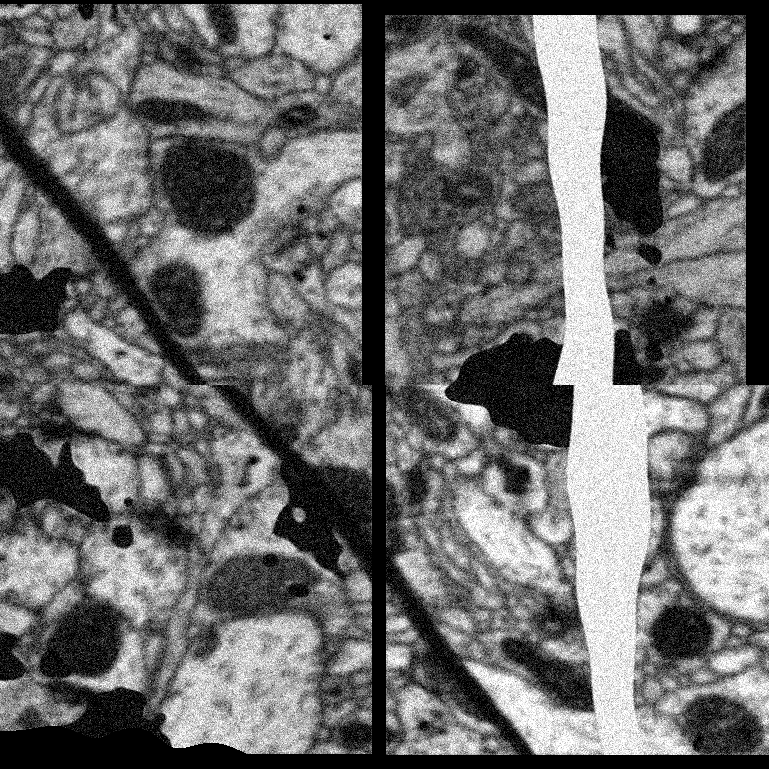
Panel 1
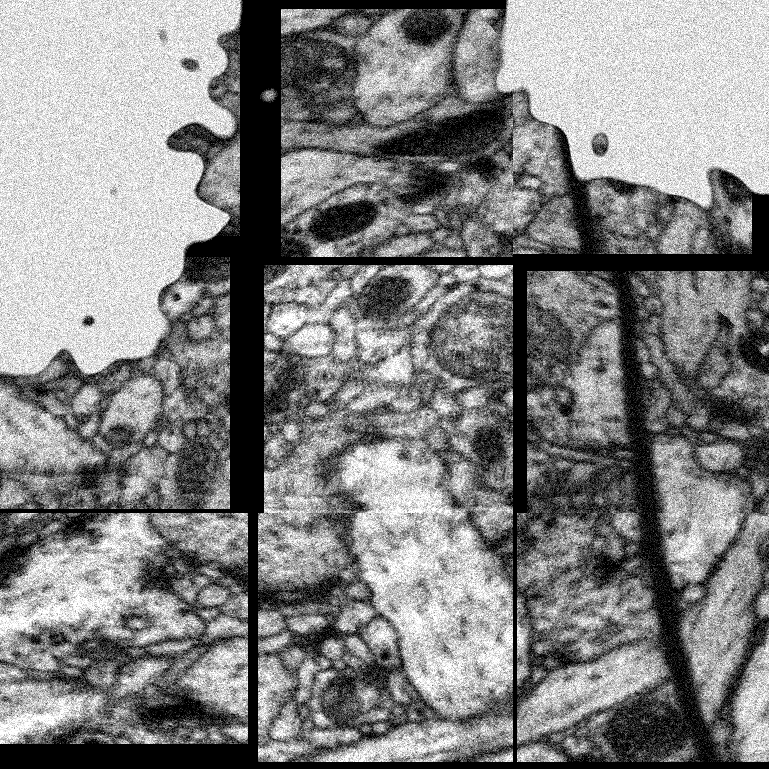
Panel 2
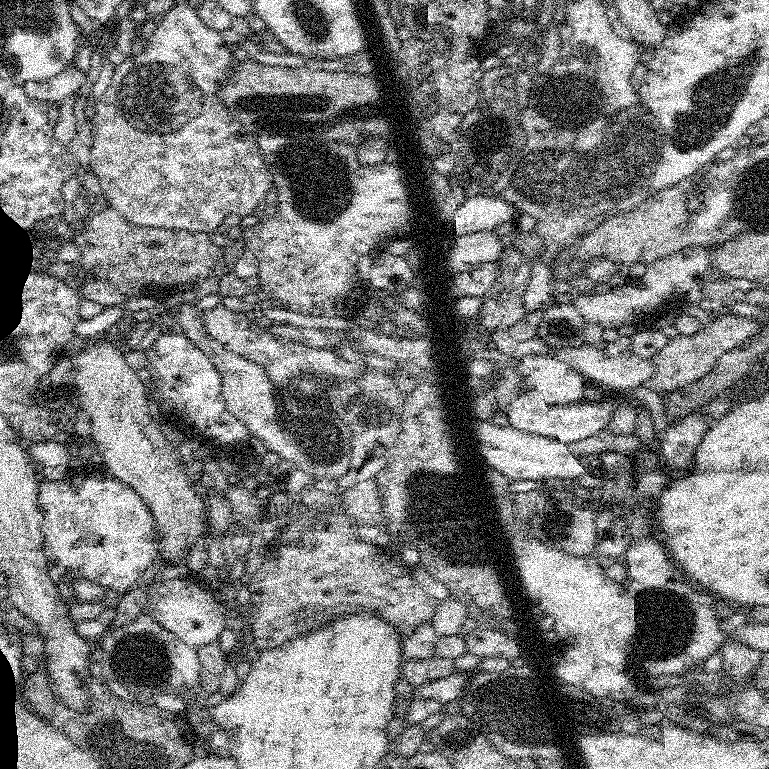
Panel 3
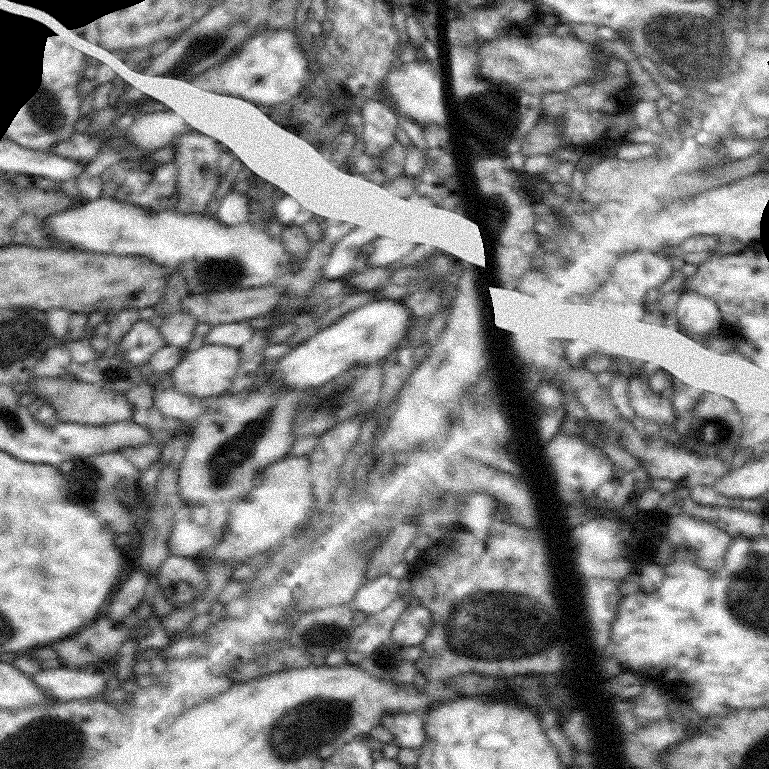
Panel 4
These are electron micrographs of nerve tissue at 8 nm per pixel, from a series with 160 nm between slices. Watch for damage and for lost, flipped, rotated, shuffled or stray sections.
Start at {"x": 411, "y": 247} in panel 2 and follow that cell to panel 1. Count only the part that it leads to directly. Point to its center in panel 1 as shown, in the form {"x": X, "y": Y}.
{"x": 473, "y": 240}

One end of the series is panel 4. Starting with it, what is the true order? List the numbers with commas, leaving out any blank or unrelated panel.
4, 1, 3, 2

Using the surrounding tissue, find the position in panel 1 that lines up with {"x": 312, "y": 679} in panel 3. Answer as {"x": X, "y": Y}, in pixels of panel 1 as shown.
{"x": 253, "y": 641}

